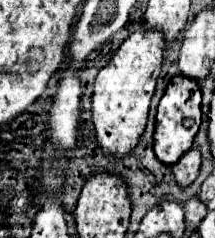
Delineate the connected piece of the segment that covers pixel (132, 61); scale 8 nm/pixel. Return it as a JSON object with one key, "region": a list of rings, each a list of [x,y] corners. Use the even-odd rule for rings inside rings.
{"region":[[[142,24],[122,42],[108,64],[98,72],[92,94],[92,122],[98,144],[104,152],[124,156],[138,144],[138,138],[146,128],[150,100],[162,68],[164,46],[166,40],[162,30],[144,30]]]}

